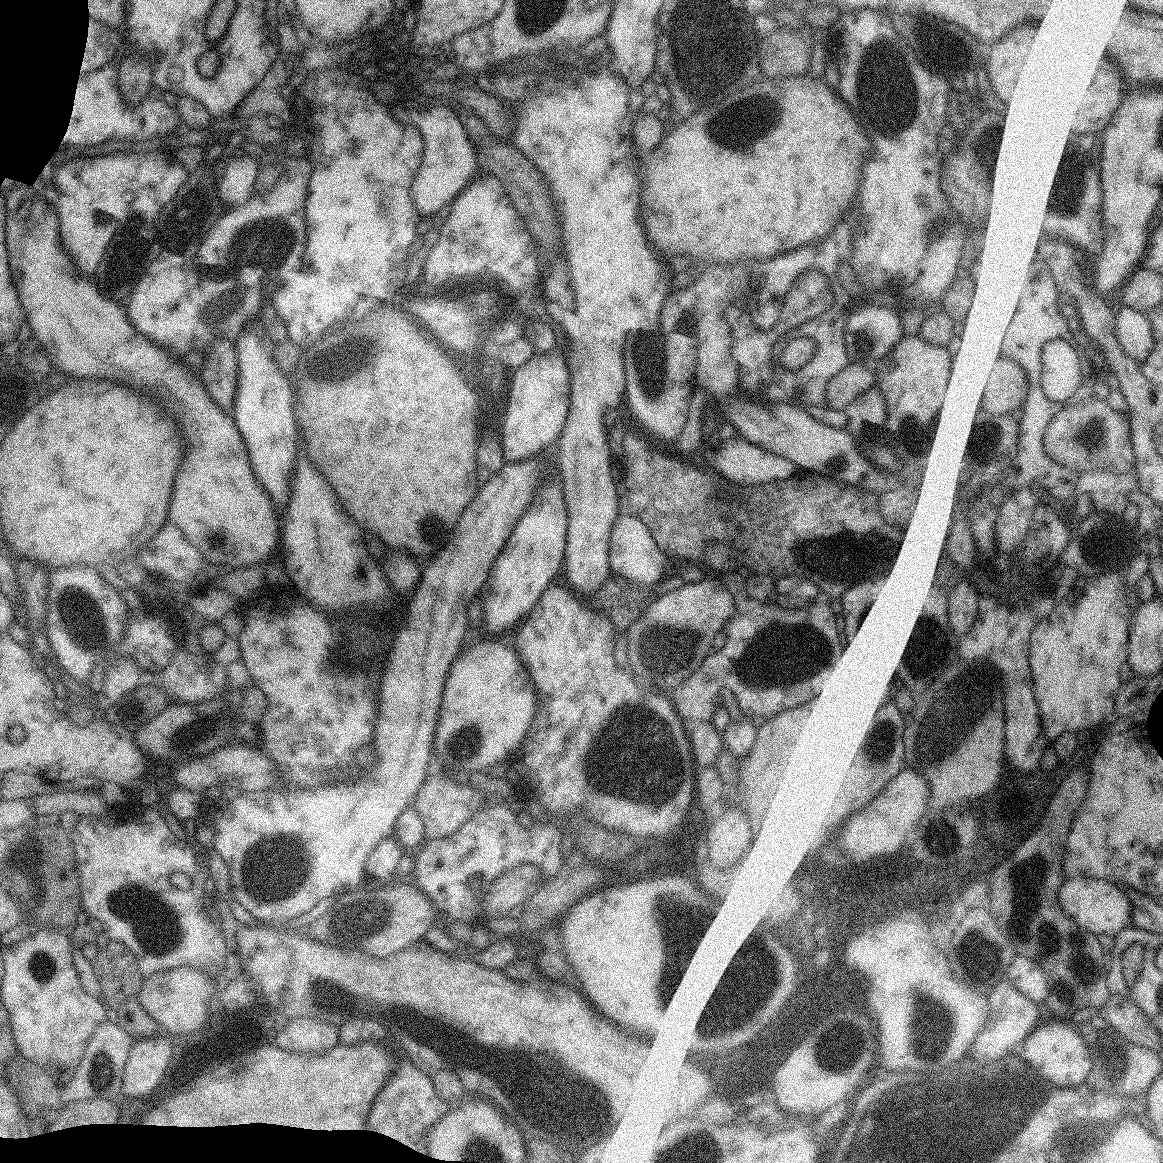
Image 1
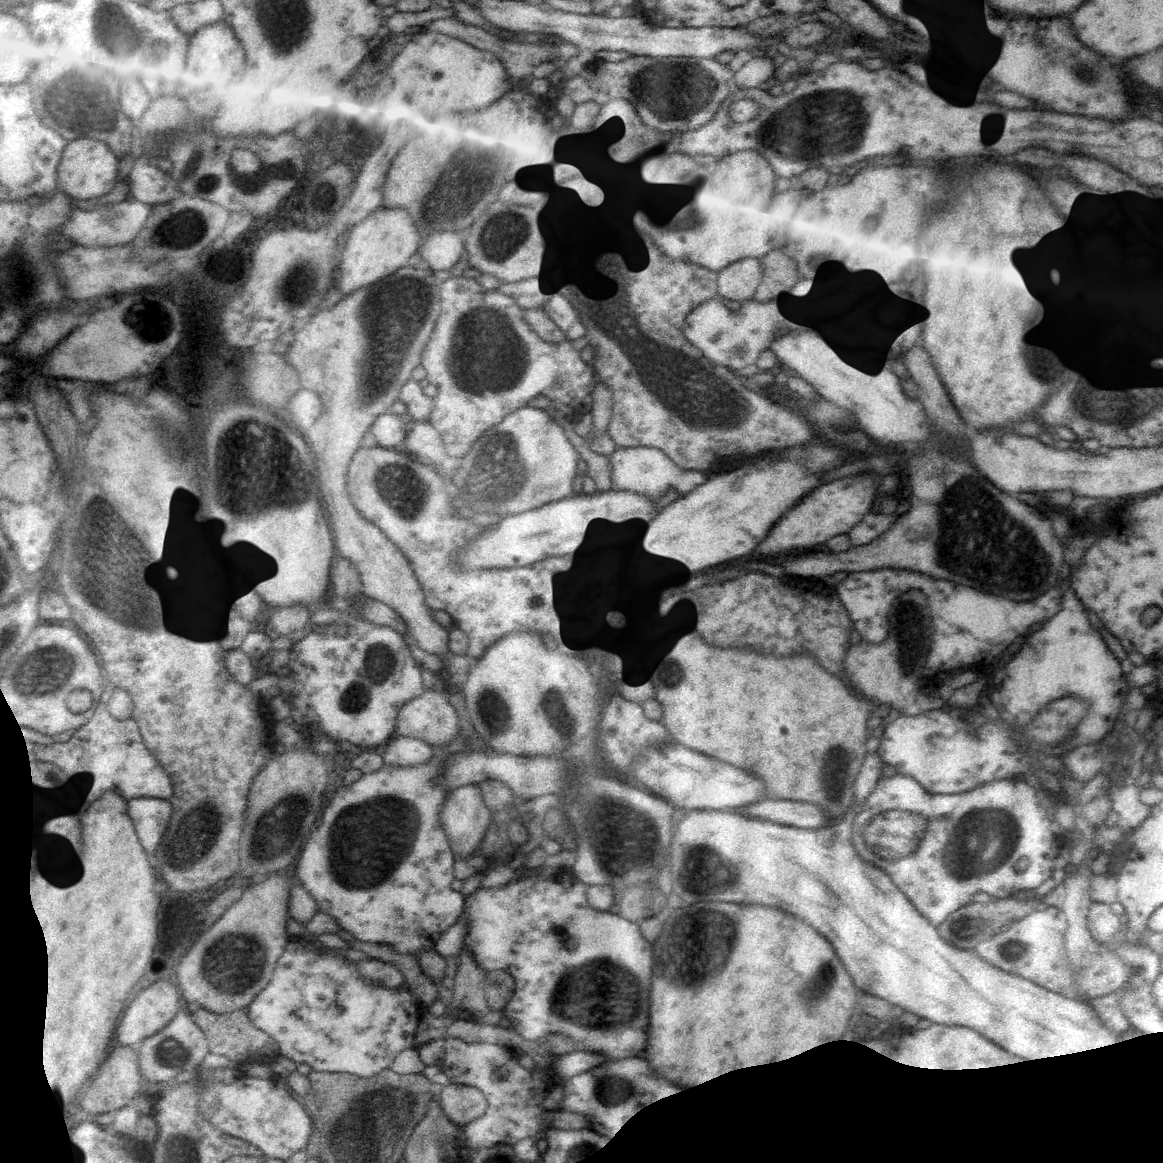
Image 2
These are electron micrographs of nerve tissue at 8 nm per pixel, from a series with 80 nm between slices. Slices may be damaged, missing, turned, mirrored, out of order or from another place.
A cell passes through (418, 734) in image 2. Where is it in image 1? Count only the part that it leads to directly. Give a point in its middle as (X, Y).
(446, 806)

